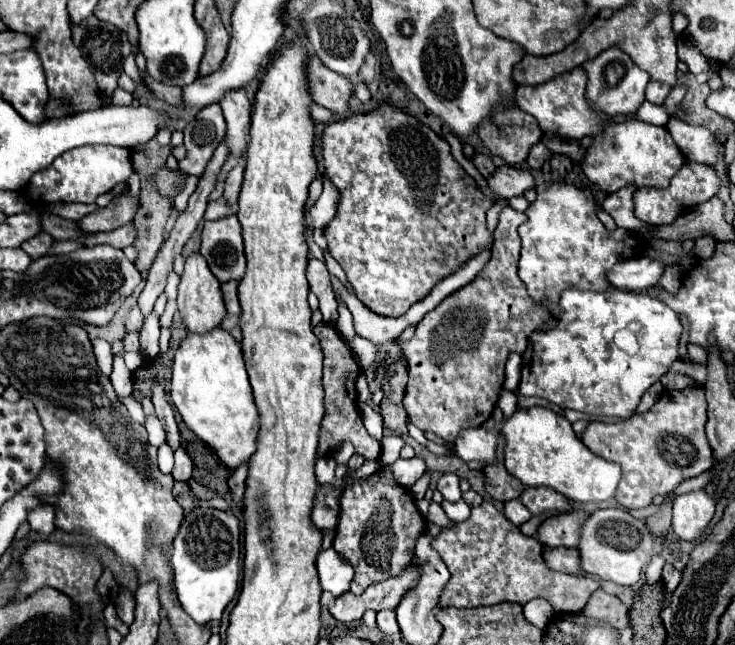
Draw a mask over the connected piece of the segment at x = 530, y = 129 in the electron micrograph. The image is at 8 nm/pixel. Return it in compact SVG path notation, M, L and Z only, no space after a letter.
M506 108L506 112L496 112L496 116L484 120L484 124L478 126L478 136L492 154L516 166L522 164L530 148L542 140L542 130L534 116L520 108Z

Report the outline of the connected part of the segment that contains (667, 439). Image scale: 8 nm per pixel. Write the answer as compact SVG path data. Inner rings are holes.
M690 386L684 390L666 390L658 402L642 414L634 414L624 422L590 422L582 434L582 442L600 458L612 460L622 466L622 480L616 488L614 498L624 508L646 508L656 494L670 494L680 482L694 478L712 468L714 456L704 434L706 426L706 398L700 386Z

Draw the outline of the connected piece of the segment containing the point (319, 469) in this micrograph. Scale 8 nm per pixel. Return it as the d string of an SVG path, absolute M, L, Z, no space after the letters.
M330 456L318 458L318 462L316 462L316 478L318 478L318 482L320 482L320 484L332 484L334 488L340 488L342 480L336 478L334 468L336 468L334 458L330 458Z

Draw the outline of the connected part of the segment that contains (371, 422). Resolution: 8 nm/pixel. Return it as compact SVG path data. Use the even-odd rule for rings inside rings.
M358 400L358 412L362 416L362 422L364 422L368 434L374 436L376 440L382 440L382 436L384 436L382 434L382 416L378 412L374 412L366 402L360 402L360 400Z

